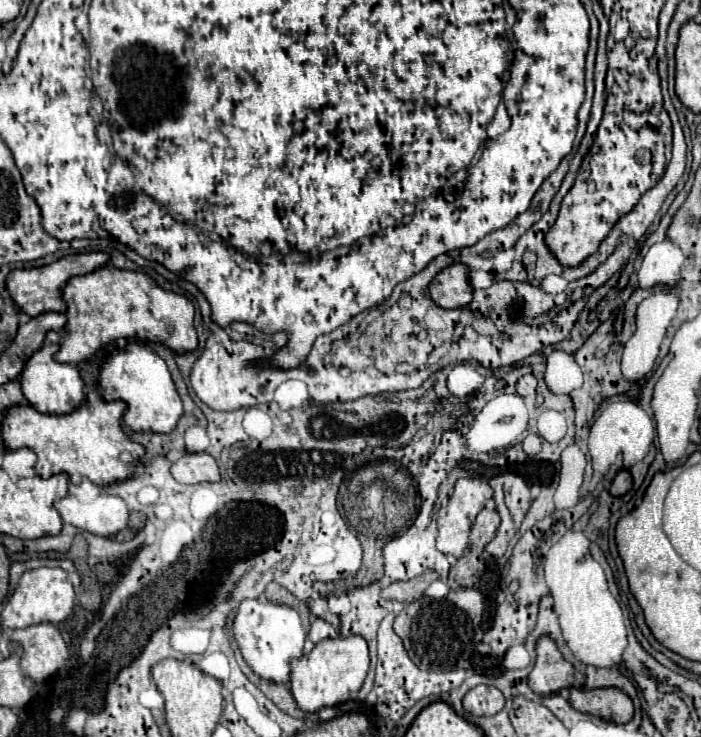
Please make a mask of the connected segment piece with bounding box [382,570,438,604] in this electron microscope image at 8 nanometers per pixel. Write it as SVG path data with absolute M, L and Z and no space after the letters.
M426 570L424 574L408 580L408 582L394 582L386 588L382 588L382 598L386 600L398 600L398 602L404 602L404 604L410 604L410 602L416 602L424 596L426 588L438 580L438 574L434 570Z

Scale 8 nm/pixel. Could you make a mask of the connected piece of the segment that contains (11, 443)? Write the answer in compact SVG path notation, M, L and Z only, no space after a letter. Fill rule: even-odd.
M90 392L86 404L82 404L72 414L40 414L32 406L14 406L4 416L4 444L6 448L34 448L38 454L36 472L42 478L66 472L72 484L80 484L82 478L92 480L96 486L108 486L124 482L134 476L136 468L120 462L120 452L128 450L134 458L142 460L146 450L128 438L122 426L122 416L126 412L126 402L110 400L106 402L100 392Z

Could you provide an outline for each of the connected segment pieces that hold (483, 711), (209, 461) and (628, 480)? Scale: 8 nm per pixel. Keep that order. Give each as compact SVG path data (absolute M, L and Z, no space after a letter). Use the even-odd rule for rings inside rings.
M486 684L472 688L462 700L464 700L464 710L474 716L494 716L504 708L502 692Z
M184 454L172 464L172 476L182 484L218 482L220 470L210 454Z
M620 470L610 486L612 496L624 496L632 488L632 474L628 470Z

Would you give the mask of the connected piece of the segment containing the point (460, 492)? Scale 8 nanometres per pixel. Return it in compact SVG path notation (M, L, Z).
M481 477L460 478L446 506L446 514L438 516L436 546L442 554L460 558L468 546L468 534L474 518L492 498L492 488Z

